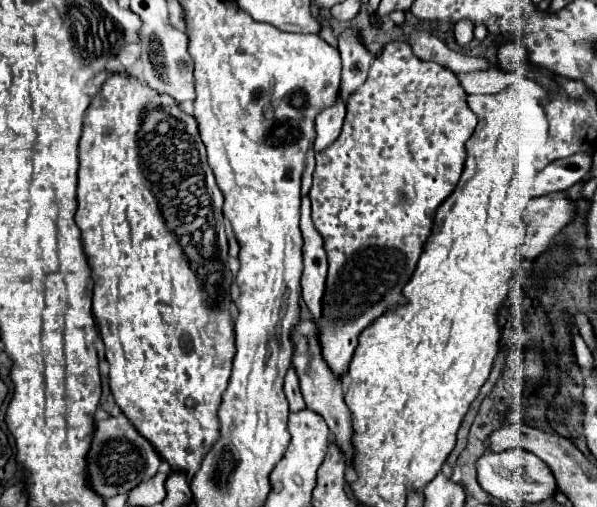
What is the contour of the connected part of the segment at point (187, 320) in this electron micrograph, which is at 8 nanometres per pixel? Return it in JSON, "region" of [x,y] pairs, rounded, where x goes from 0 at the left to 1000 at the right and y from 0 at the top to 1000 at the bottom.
{"region":[[[179,148],[179,160],[173,164],[169,179],[156,191],[152,199],[152,211],[146,215],[146,231],[142,231],[142,247],[139,247],[139,270],[132,278],[132,365],[129,365],[129,420],[126,420],[126,440],[136,456],[136,479],[139,479],[139,499],[149,515],[149,527],[152,527],[152,546],[156,546],[156,621],[162,629],[162,641],[166,641],[166,661],[173,669],[173,677],[179,680],[179,712],[183,712],[183,763],[186,763],[186,775],[193,783],[193,795],[199,799],[199,807],[209,815],[209,822],[219,830],[219,838],[246,866],[253,870],[256,886],[263,890],[263,897],[283,913],[286,929],[300,929],[300,933],[310,933],[313,937],[313,949],[320,953],[320,941],[330,933],[330,925],[337,921],[337,909],[340,901],[350,893],[350,886],[357,882],[357,874],[370,862],[367,854],[367,826],[363,826],[363,811],[367,811],[367,799],[370,799],[370,779],[380,763],[380,751],[384,751],[384,740],[387,740],[387,712],[394,704],[394,653],[390,653],[390,613],[387,613],[387,602],[390,602],[390,590],[387,590],[387,566],[394,558],[394,546],[384,531],[384,503],[380,503],[380,467],[377,467],[377,428],[374,428],[374,416],[370,416],[370,404],[374,404],[374,393],[370,393],[370,377],[360,361],[360,345],[347,321],[347,302],[343,302],[343,286],[333,270],[333,254],[330,254],[330,239],[317,227],[310,227],[300,207],[290,199],[290,195],[280,195],[280,191],[270,191],[263,183],[256,183],[246,168],[236,168],[229,156],[219,156],[219,152],[209,152],[209,148]]]}

